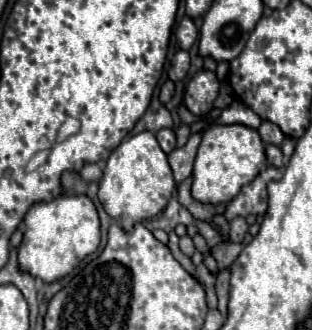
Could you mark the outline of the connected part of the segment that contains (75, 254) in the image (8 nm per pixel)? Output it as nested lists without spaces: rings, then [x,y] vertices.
[[[71,195],[47,203],[35,203],[25,215],[25,233],[19,245],[19,265],[25,273],[53,283],[73,271],[75,263],[99,247],[99,217],[87,195]]]

